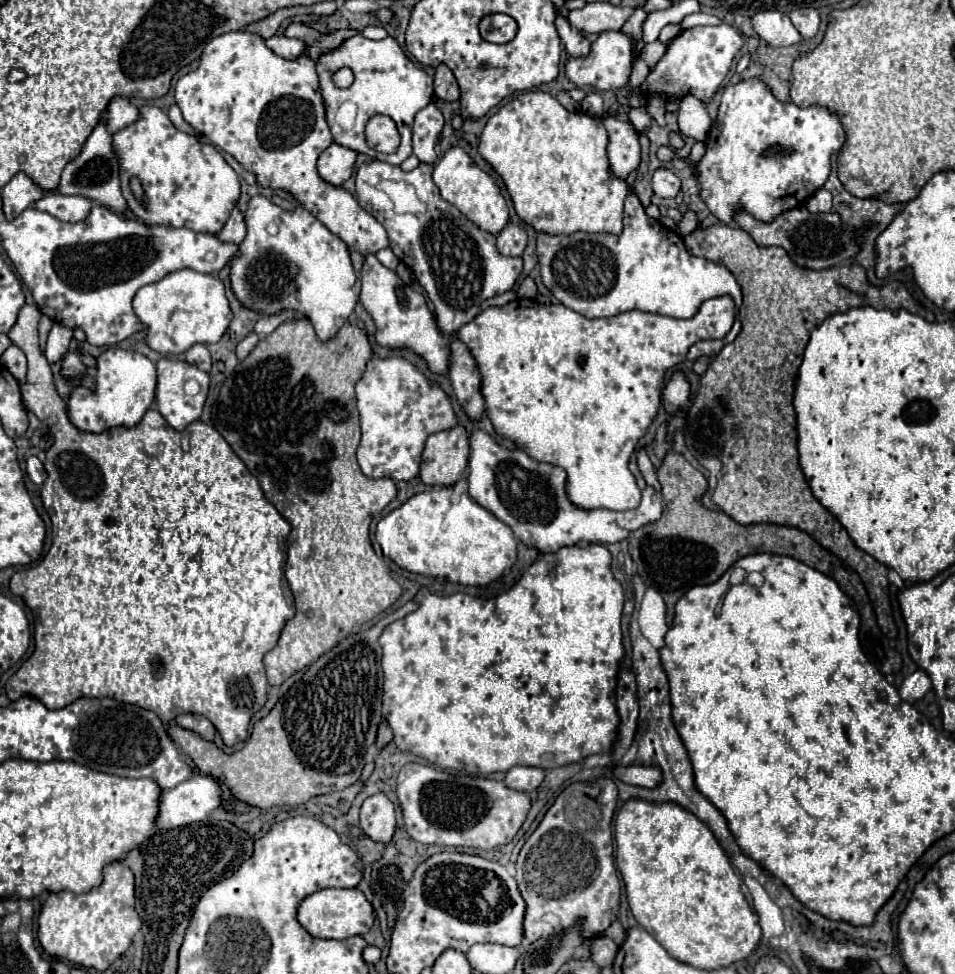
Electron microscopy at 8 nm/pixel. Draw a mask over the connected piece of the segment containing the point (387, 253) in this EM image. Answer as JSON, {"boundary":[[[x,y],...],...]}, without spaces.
{"boundary":[[[389,247],[378,251],[376,257],[381,264],[394,271],[399,264],[398,258]]]}

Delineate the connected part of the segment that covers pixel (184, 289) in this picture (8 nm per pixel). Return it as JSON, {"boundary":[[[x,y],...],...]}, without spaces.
{"boundary":[[[190,268],[176,270],[154,284],[146,284],[136,292],[132,306],[146,328],[146,344],[160,354],[182,354],[194,344],[218,342],[232,320],[224,284],[216,276]]]}

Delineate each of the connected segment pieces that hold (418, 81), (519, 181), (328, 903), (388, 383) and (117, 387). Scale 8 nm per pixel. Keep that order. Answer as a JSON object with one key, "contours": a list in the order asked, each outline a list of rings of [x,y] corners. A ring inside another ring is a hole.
{"contours":[[[[387,36],[384,40],[368,40],[368,38],[348,38],[344,40],[334,52],[324,52],[320,54],[316,62],[316,72],[320,78],[320,92],[322,100],[326,104],[326,122],[330,126],[330,132],[334,136],[334,142],[346,148],[352,148],[356,152],[364,152],[376,160],[400,166],[410,154],[412,154],[412,122],[416,112],[420,112],[428,102],[434,98],[434,88],[432,88],[432,76],[428,76],[422,68],[414,68],[414,62],[402,52],[395,38]],[[348,66],[354,72],[354,84],[346,90],[336,88],[328,76],[328,68],[342,68]],[[342,102],[356,102],[358,104],[358,118],[352,130],[344,130],[334,122],[334,114],[340,108]],[[374,114],[386,114],[394,118],[402,142],[400,148],[394,154],[382,154],[372,148],[368,148],[366,138],[364,138],[364,126]]],[[[530,90],[504,104],[486,122],[478,152],[500,174],[506,190],[514,202],[514,210],[536,232],[548,234],[574,234],[574,232],[622,232],[622,208],[630,194],[626,180],[610,172],[608,156],[608,132],[600,118],[584,112],[568,112],[554,96],[542,90]]],[[[324,888],[310,896],[306,896],[298,904],[296,920],[300,926],[312,934],[314,938],[326,938],[326,940],[344,940],[350,936],[366,934],[372,928],[374,922],[374,910],[372,904],[366,900],[366,896],[358,888]]],[[[372,358],[356,384],[356,400],[362,424],[358,464],[368,478],[412,480],[420,470],[420,456],[430,434],[456,426],[456,416],[446,392],[428,382],[404,358]]],[[[120,346],[108,348],[100,354],[96,386],[90,392],[84,386],[78,386],[70,394],[68,416],[72,424],[84,432],[104,432],[104,428],[114,426],[136,426],[146,410],[152,408],[156,398],[156,364],[150,362],[140,352],[122,350]]]]}

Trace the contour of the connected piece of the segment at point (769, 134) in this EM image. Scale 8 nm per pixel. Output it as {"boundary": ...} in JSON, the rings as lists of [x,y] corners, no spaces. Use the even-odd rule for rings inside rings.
{"boundary":[[[744,80],[726,86],[714,130],[706,140],[706,154],[696,168],[700,198],[724,224],[736,210],[746,210],[758,220],[772,220],[780,212],[802,206],[818,192],[830,174],[830,156],[842,148],[844,128],[826,108],[798,108],[774,98],[762,80]],[[770,144],[780,144],[790,156],[762,156]]]}

